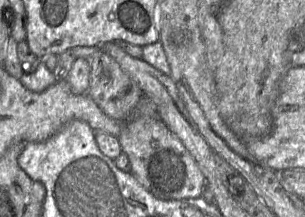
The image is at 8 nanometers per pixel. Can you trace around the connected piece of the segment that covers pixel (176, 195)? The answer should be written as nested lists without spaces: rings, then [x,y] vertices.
[[[160,118],[129,121],[118,136],[122,153],[127,155],[132,176],[152,195],[161,200],[200,198],[205,178],[181,140]]]

